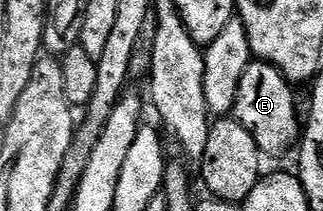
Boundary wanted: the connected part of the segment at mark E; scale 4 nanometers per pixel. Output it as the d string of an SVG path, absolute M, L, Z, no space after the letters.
M252 61L241 75L233 117L249 129L249 137L257 141L264 156L285 154L300 138L301 107L295 104L295 91L293 84L279 70L262 61Z

